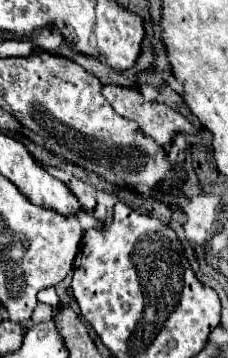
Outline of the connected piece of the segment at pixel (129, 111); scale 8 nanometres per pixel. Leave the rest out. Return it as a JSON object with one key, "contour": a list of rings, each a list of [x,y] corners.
{"contour":[[[104,86],[104,96],[110,100],[112,108],[128,118],[138,122],[140,130],[154,138],[158,144],[168,146],[174,134],[196,134],[198,130],[176,110],[166,104],[148,102],[138,90],[134,88],[120,88],[120,86]]]}

